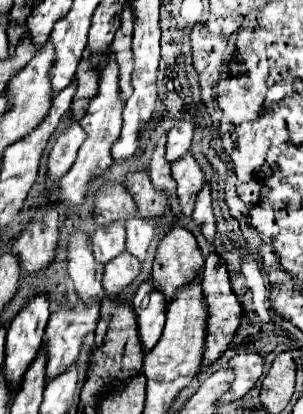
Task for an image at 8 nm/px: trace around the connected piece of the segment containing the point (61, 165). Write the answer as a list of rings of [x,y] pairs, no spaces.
[[[70,122],[70,126],[56,138],[54,148],[50,152],[50,158],[48,158],[48,178],[50,180],[58,180],[72,168],[78,148],[82,146],[84,140],[86,140],[86,136],[84,136],[84,130],[80,128],[80,124]]]

